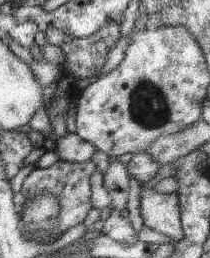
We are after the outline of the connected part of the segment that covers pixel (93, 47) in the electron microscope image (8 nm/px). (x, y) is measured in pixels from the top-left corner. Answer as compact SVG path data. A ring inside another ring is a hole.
M109 21L97 33L83 38L69 35L69 32L62 29L48 29L44 31L46 43L57 45L64 51L65 63L71 71L71 77L85 79L100 73L105 65L109 49L122 36L119 24Z

